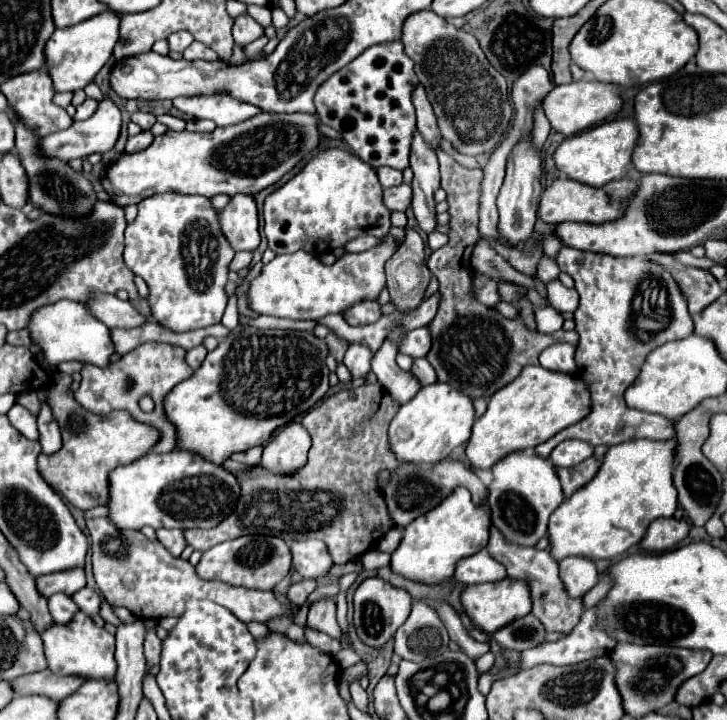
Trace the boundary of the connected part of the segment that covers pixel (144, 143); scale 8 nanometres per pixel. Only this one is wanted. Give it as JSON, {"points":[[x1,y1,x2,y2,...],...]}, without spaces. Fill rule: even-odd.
{"points":[[142,130,140,134,128,138,128,142,126,142,126,152,138,152,138,150,144,150,144,148,148,148,148,146,152,144,152,140,154,140,152,132,150,132,150,130]]}

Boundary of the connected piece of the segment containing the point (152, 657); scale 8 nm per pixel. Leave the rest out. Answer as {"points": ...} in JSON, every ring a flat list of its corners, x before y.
{"points":[[146,622,148,626,148,632,146,632,146,640,144,640,144,656,146,656,146,666,156,666,158,660,160,660,160,648,162,648,162,640,156,636,154,632,154,626,158,622]]}

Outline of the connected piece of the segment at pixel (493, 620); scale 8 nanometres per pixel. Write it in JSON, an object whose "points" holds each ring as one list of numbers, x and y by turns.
{"points":[[504,578,494,584,476,584,476,586,464,586,460,594,460,602,468,618,474,626,478,626,484,632,496,632,498,628,510,624,510,620,516,620,518,616,526,616,530,612,530,590,520,580]]}

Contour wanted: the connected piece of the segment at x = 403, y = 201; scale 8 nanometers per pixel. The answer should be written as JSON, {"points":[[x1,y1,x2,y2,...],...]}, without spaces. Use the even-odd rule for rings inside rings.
{"points":[[400,184,384,190,384,204,390,210,408,210,412,204,412,188,410,184]]}

